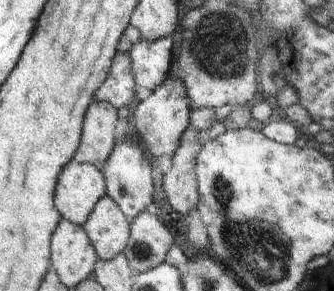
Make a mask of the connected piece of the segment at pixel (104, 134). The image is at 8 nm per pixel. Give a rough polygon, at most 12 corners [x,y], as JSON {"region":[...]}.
{"region":[[92,101],[74,157],[102,169],[115,144],[117,110]]}

